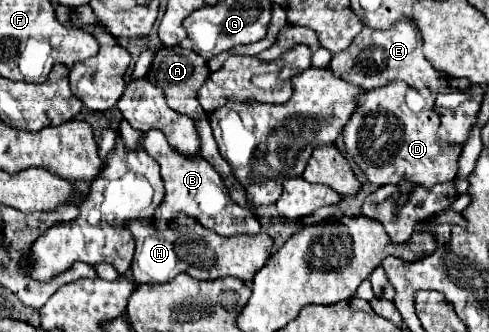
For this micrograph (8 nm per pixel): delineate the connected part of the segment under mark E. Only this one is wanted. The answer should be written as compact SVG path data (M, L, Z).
M400 19L392 25L392 29L386 31L374 31L374 29L364 26L361 33L353 40L352 45L357 47L357 51L361 52L366 48L366 57L362 57L362 53L358 57L350 57L348 51L336 53L330 61L330 69L336 77L354 83L358 87L362 87L364 91L372 91L376 87L384 87L390 81L404 81L408 86L421 90L428 87L434 87L438 84L438 80L449 78L446 73L436 71L428 62L422 53L423 40L416 25L408 19Z

